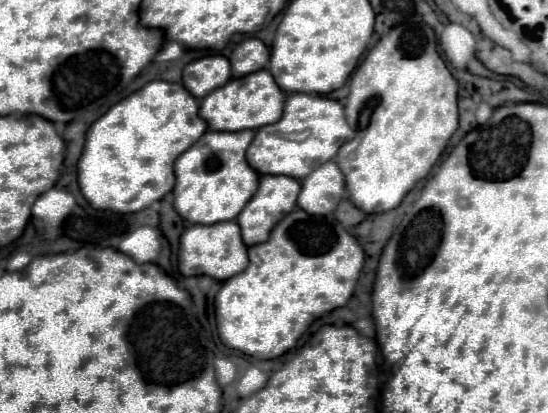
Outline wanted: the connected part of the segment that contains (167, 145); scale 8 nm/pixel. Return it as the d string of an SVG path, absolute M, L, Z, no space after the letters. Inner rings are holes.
M153 80L103 114L85 136L77 180L93 208L121 214L137 212L161 200L175 186L173 164L207 130L199 118L199 100L183 84Z

